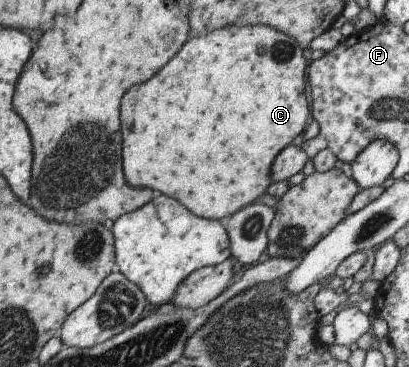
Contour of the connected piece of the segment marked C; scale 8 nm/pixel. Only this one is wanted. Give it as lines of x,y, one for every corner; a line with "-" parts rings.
223,25
189,39
149,81
135,85
121,99
121,151
127,185
167,193
205,219
229,218
251,204
267,191
273,157
304,132
309,117
304,72
305,59
297,41
265,25

